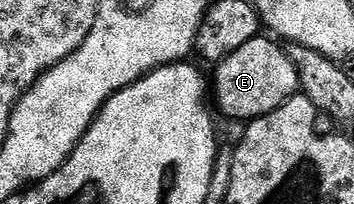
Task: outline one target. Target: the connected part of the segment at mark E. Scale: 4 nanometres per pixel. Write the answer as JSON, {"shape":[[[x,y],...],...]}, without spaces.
{"shape":[[[264,34],[256,36],[250,42],[246,42],[246,46],[234,50],[234,54],[215,65],[214,104],[232,120],[256,120],[259,116],[270,114],[270,110],[278,110],[282,102],[286,102],[300,91],[294,62],[290,62],[287,51],[275,39],[272,41],[267,38],[272,39]]]}

